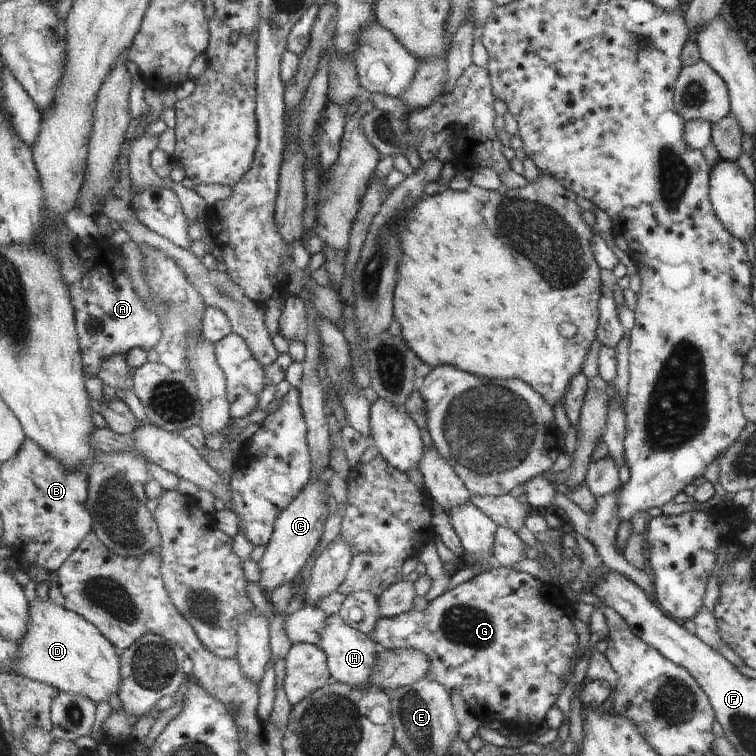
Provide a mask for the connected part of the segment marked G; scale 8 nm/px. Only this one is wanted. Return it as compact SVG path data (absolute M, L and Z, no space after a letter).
M494 566L490 571L473 577L470 581L464 582L445 594L439 596L435 600L430 601L427 610L419 612L413 609L395 618L381 617L373 632L369 634L372 638L384 646L384 649L401 649L401 650L417 650L423 652L428 659L431 659L431 666L427 680L434 680L439 684L444 684L449 692L458 692L467 704L470 712L481 722L488 724L493 721L501 721L503 726L510 728L513 732L522 735L532 735L537 733L545 720L549 720L549 708L553 708L553 704L557 704L557 696L561 696L562 688L565 688L565 676L569 676L569 668L573 668L573 656L577 656L577 652L581 652L581 636L577 636L577 628L573 628L573 622L577 620L573 616L572 605L570 600L561 591L561 587L555 587L551 582L543 582L526 572L514 571L513 569Z

